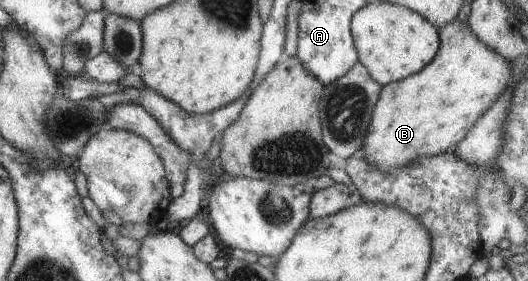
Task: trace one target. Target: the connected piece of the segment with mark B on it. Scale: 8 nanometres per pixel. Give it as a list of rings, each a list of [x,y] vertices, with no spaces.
[[[456,18],[443,23],[438,29],[440,45],[432,61],[416,73],[381,86],[378,101],[374,104],[361,149],[370,168],[389,172],[407,167],[418,156],[435,156],[455,147],[470,131],[474,122],[486,111],[511,83],[511,63],[489,48],[475,36],[468,24]]]

